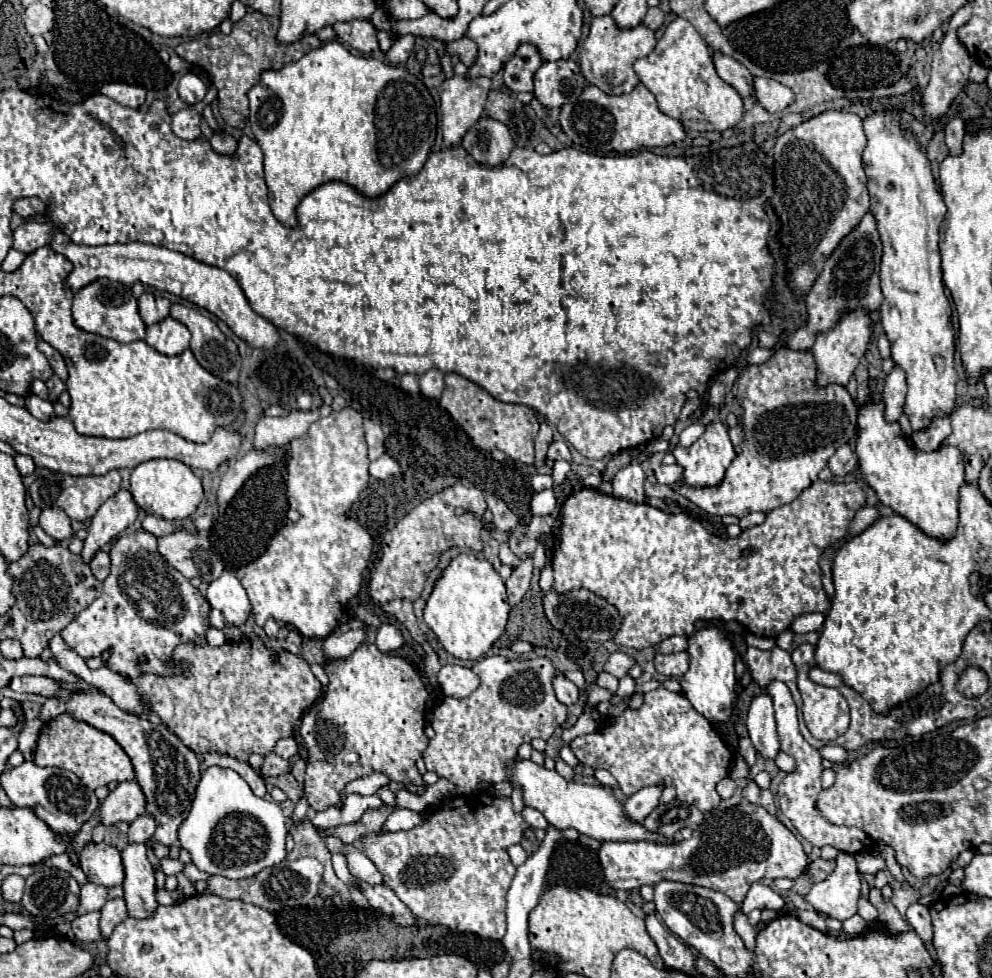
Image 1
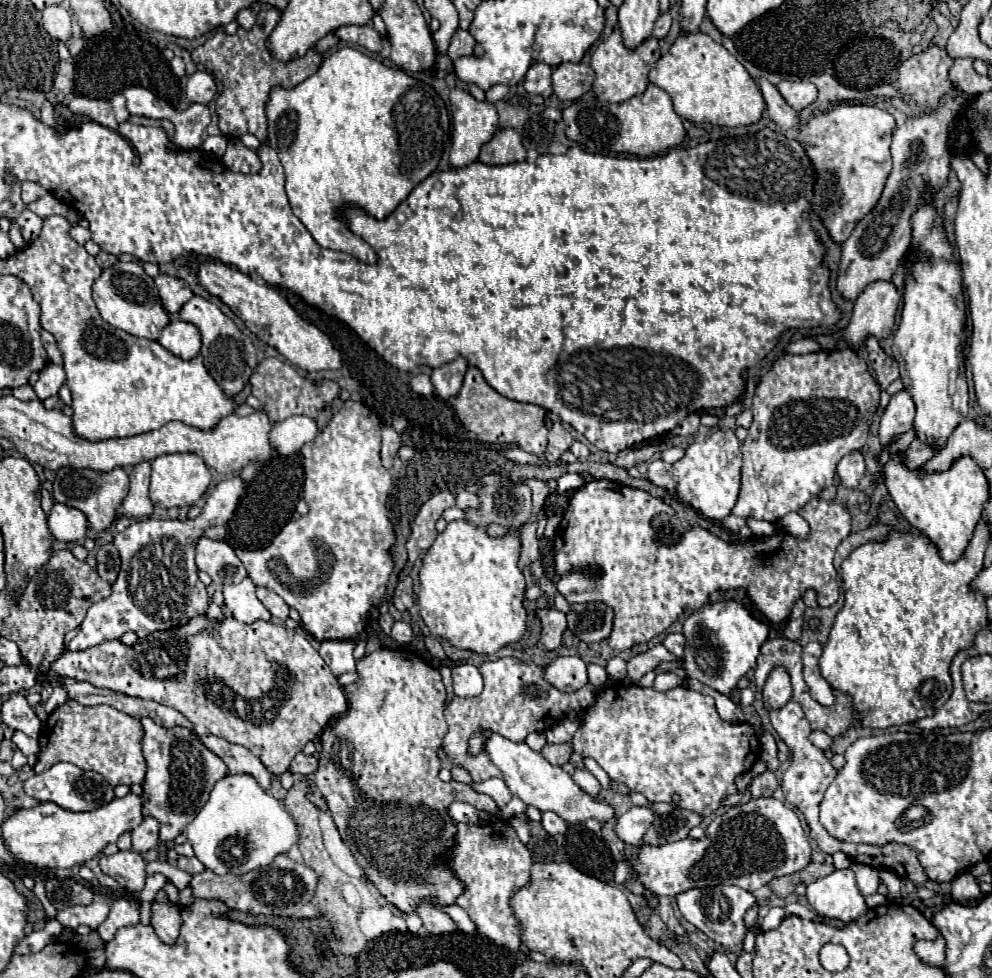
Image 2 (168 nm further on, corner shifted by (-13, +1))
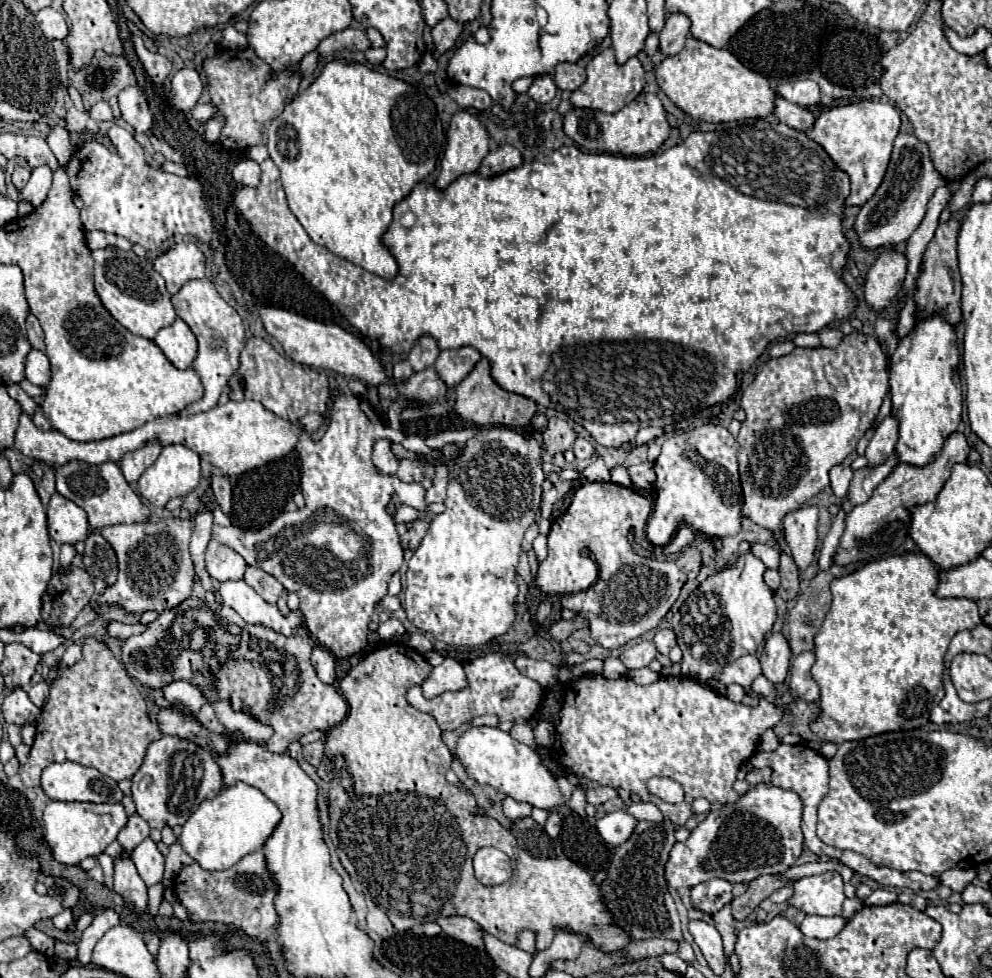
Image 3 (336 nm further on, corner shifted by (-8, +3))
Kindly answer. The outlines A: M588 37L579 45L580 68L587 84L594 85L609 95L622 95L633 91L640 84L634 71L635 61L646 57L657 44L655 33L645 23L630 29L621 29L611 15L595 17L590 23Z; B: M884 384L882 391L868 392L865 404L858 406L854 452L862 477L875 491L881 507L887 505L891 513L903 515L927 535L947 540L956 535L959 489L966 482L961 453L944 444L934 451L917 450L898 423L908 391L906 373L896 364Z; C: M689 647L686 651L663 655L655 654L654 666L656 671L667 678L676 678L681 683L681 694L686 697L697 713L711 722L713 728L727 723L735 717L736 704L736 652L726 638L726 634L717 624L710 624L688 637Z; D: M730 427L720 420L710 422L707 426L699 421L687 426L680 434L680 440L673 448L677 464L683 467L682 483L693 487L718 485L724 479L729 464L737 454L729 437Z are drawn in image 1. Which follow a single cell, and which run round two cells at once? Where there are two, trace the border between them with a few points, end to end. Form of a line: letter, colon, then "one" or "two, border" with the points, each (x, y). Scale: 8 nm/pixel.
A: one
B: two, border (882, 391), (884, 417), (887, 420), (897, 421)
C: two, border (686, 649), (689, 654), (689, 666), (679, 679)
D: two, border (705, 426), (704, 431), (691, 444), (687, 446), (677, 445)

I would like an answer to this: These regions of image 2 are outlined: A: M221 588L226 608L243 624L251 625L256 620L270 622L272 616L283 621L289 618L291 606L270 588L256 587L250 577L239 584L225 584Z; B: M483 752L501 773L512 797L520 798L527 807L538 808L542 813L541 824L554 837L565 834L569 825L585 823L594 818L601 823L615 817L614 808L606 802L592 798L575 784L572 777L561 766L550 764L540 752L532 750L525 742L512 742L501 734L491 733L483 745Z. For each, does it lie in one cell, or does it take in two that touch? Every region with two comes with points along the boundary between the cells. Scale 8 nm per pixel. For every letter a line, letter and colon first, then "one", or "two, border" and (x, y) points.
A: two, border (256, 587), (256, 596), (272, 615)
B: two, border (543, 812), (549, 810), (555, 812), (568, 825)

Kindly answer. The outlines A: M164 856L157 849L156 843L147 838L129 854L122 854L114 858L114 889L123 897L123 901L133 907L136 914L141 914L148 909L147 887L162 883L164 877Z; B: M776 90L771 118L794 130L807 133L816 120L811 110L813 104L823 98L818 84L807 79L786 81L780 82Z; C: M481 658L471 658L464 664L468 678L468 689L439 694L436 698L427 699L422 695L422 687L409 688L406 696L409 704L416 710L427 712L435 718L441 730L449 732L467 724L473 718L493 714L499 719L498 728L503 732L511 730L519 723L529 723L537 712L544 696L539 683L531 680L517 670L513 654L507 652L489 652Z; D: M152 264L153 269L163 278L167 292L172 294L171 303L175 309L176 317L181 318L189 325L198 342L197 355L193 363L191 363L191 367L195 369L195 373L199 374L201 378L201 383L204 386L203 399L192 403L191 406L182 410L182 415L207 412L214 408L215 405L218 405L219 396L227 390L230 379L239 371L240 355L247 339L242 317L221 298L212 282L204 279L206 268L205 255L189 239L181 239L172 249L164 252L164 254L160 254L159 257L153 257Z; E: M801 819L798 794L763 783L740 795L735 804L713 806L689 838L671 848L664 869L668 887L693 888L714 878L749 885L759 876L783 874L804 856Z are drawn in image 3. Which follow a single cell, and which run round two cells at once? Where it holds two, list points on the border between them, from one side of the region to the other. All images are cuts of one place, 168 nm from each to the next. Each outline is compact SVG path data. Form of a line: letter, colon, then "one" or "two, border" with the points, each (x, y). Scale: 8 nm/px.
A: two, border (129, 854), (136, 872), (147, 886)
B: two, border (776, 95), (780, 95), (792, 103), (811, 108)
C: one
D: two, border (203, 279), (195, 278), (187, 281), (172, 295)
E: one

